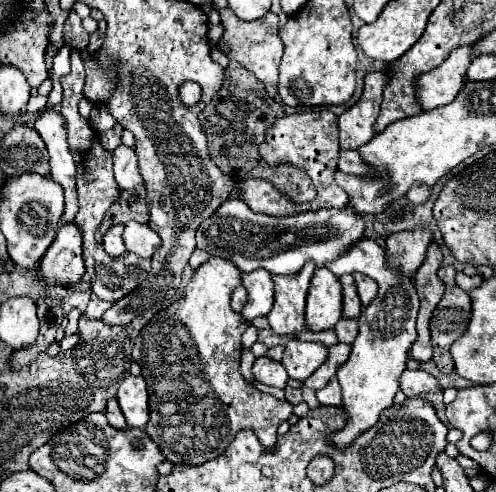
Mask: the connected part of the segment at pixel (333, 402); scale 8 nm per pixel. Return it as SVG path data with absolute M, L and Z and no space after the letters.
M332 378L324 388L316 390L316 398L318 398L318 402L320 402L320 404L324 404L324 406L336 406L336 408L338 408L338 406L340 406L340 402L342 402L338 380L336 380L336 378Z

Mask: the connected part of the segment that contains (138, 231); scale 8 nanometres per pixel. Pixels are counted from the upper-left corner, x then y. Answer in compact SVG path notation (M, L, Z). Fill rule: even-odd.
M132 220L124 228L124 244L128 252L134 252L142 258L150 258L158 250L160 238L148 224L140 224Z

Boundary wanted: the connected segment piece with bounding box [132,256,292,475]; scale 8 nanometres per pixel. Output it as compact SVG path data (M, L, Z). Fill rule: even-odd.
M210 256L200 268L194 270L192 280L186 284L184 296L160 310L134 340L132 358L140 364L150 394L150 420L146 424L146 432L152 436L152 440L156 440L156 444L160 444L166 458L158 465L160 475L168 475L173 464L204 464L204 460L220 456L240 428L252 428L260 444L266 450L272 450L278 440L278 424L292 416L290 402L258 392L240 374L240 338L248 322L244 322L244 318L230 308L230 294L242 282L240 274L242 272L230 260Z

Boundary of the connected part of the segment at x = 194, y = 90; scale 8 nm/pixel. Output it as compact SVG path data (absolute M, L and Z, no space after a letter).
M188 82L180 86L180 96L186 104L196 104L200 100L200 86L196 82Z

